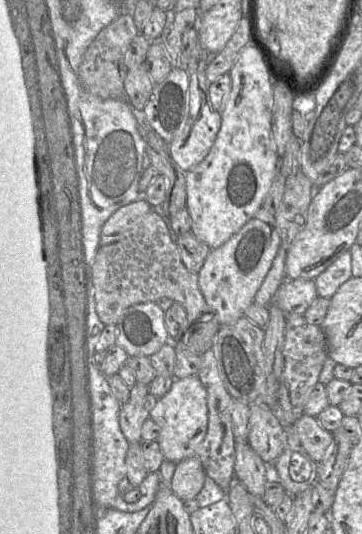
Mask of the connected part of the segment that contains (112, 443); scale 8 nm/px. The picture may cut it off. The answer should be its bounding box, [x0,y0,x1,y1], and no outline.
[89,363,162,512]

